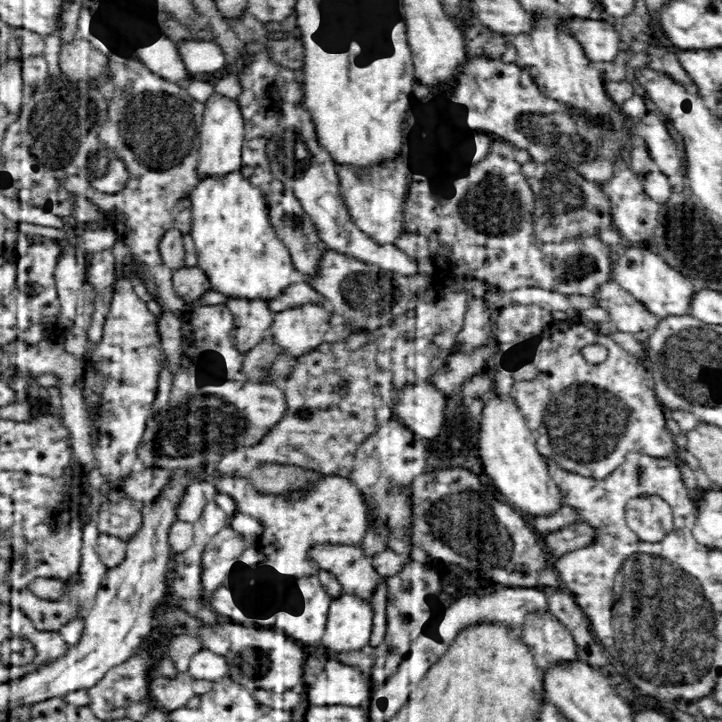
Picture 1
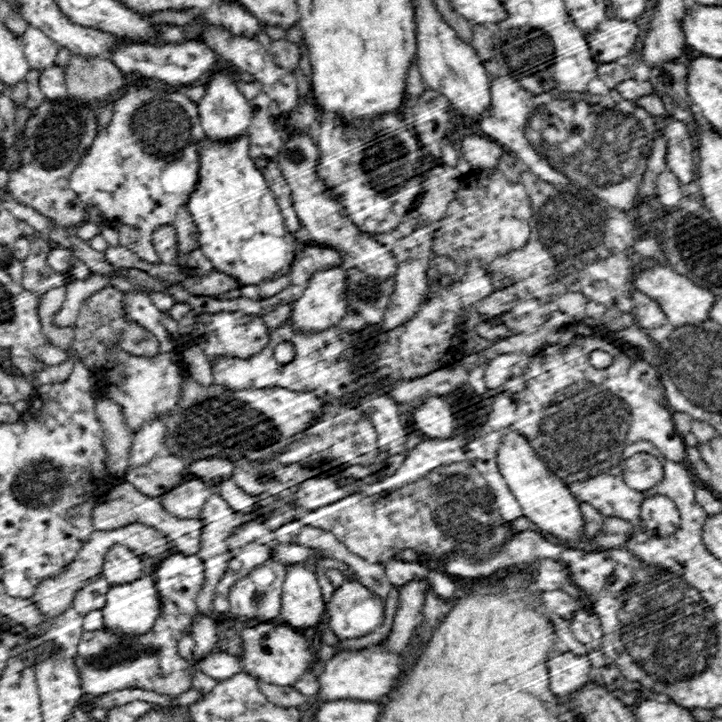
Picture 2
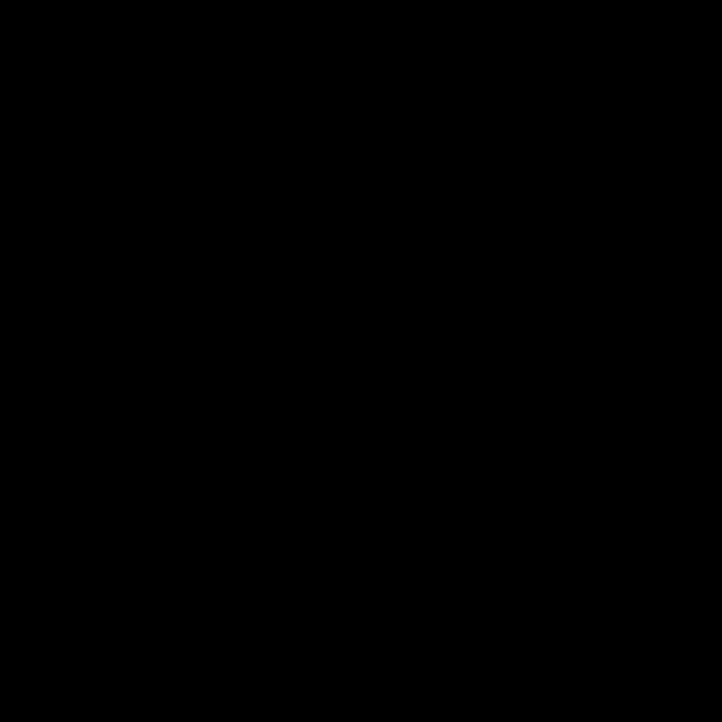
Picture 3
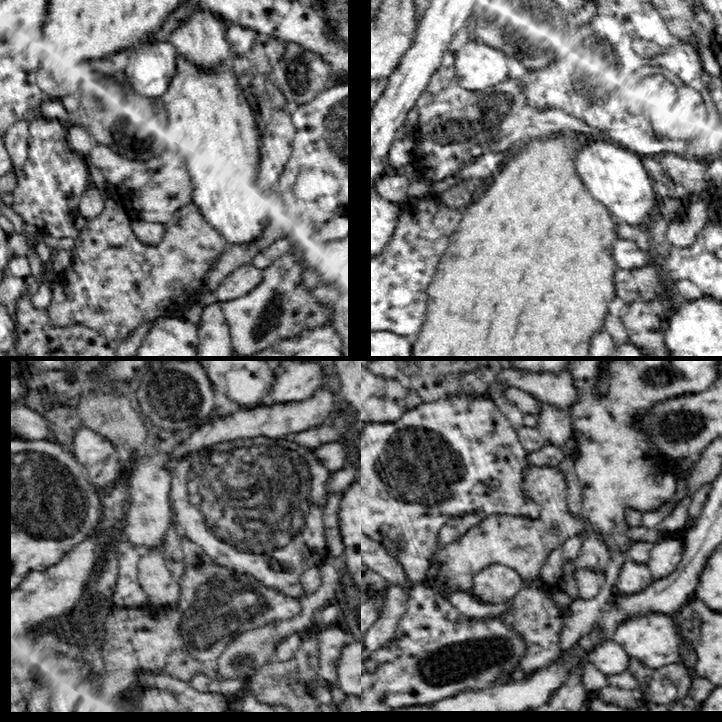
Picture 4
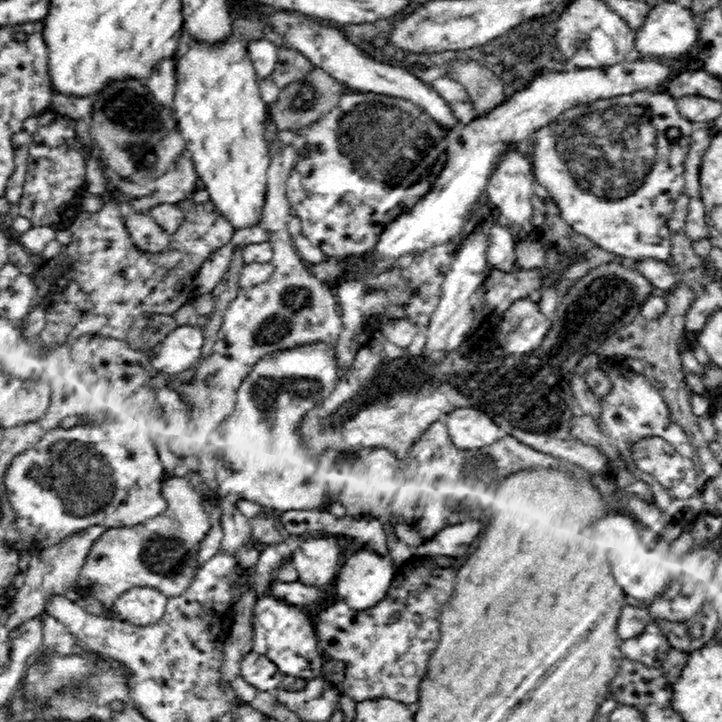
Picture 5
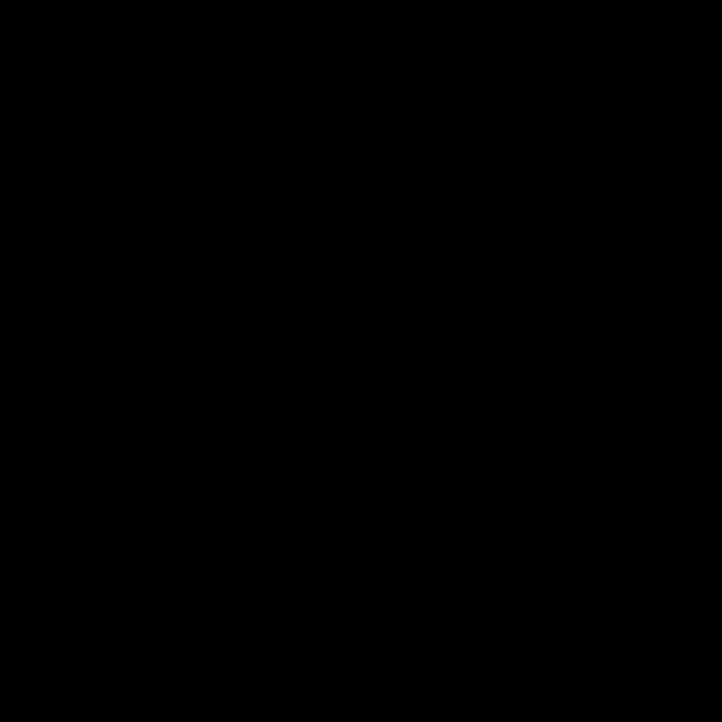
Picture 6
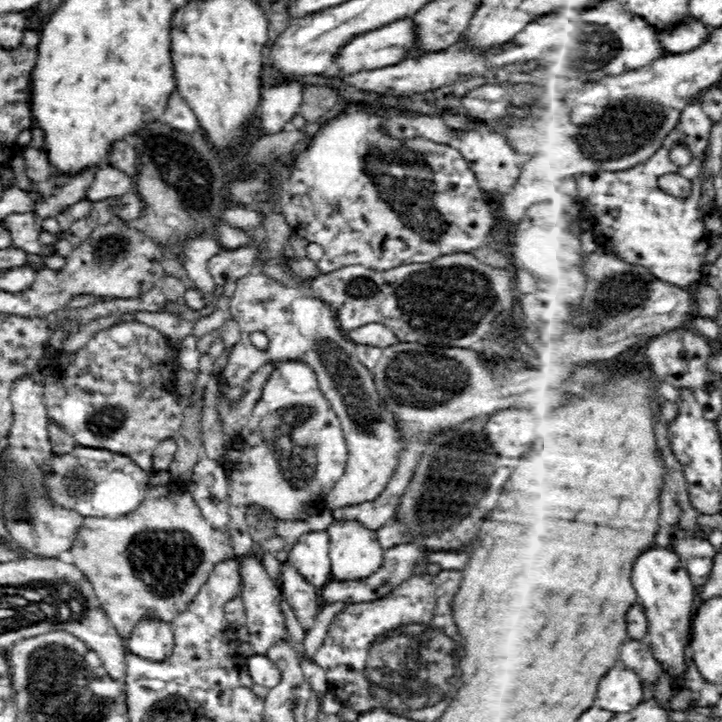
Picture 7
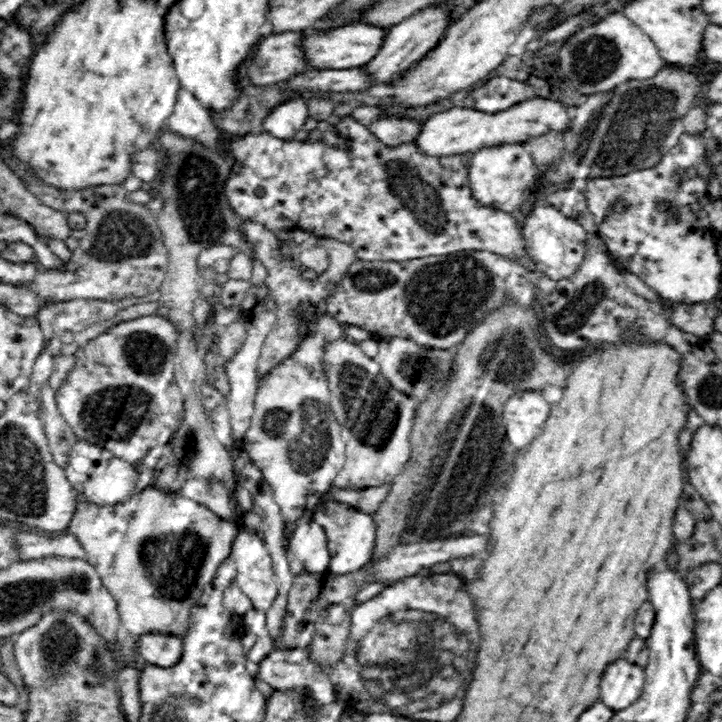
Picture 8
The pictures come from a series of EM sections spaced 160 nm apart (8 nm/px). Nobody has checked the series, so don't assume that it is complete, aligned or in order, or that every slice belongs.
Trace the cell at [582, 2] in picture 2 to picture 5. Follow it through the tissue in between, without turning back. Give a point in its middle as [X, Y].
[590, 34]

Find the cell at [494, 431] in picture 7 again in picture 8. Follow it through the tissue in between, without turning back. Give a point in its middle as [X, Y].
[525, 414]

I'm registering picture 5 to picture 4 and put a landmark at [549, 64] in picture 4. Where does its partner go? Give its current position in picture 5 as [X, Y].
[527, 426]

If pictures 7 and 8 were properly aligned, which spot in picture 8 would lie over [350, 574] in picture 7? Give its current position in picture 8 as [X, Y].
[351, 568]

